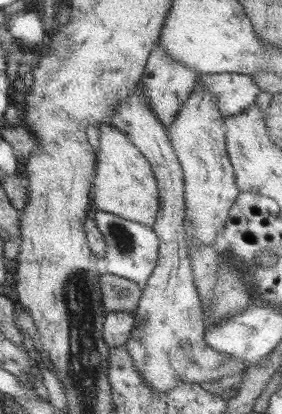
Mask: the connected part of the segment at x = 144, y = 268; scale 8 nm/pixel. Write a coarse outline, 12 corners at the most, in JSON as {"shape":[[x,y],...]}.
{"shape":[[92,211],[102,274],[145,285],[159,256],[149,225]]}

